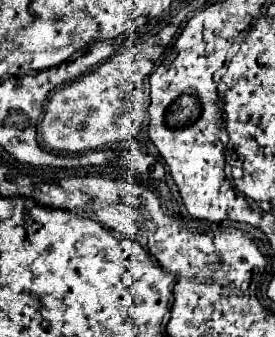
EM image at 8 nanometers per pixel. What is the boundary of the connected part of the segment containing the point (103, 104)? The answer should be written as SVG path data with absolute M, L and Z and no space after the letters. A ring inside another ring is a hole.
M151 36L143 44L113 54L113 58L79 80L57 88L41 120L45 146L59 152L87 152L137 136L147 110L143 84L161 54L163 46L157 42L157 36Z

